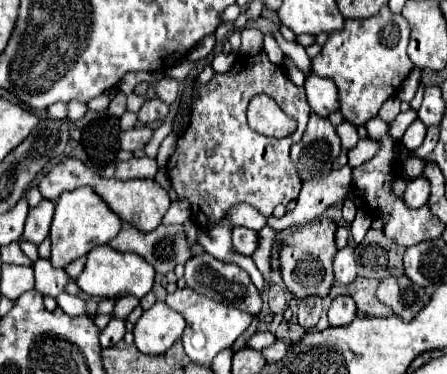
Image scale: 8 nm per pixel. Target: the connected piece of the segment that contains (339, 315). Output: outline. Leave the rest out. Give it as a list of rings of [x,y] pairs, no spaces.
[[[337,296],[331,302],[331,306],[327,310],[327,316],[329,316],[331,326],[347,326],[347,324],[351,324],[357,318],[355,300],[351,296]]]

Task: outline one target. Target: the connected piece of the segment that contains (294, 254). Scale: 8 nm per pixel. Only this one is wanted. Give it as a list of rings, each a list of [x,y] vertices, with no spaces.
[[[321,220],[319,224],[307,224],[303,228],[295,228],[287,238],[281,250],[281,276],[287,290],[295,298],[307,296],[327,296],[333,286],[333,258],[337,254],[335,246],[335,222]]]

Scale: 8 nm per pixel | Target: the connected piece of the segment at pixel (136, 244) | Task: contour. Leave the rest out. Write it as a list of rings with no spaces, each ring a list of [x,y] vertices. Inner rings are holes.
[[[123,222],[121,232],[109,242],[109,248],[119,252],[135,252],[145,258],[155,272],[167,274],[177,264],[189,260],[189,246],[185,242],[183,226],[159,226],[153,232],[139,232],[133,224]]]

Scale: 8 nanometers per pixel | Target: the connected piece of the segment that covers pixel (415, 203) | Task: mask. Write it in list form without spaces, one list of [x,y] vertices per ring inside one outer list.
[[[419,176],[419,178],[409,180],[403,198],[405,198],[407,206],[411,206],[411,208],[419,208],[419,206],[423,206],[423,204],[427,202],[429,190],[431,190],[431,184],[427,184],[427,180],[423,180],[423,176]]]

